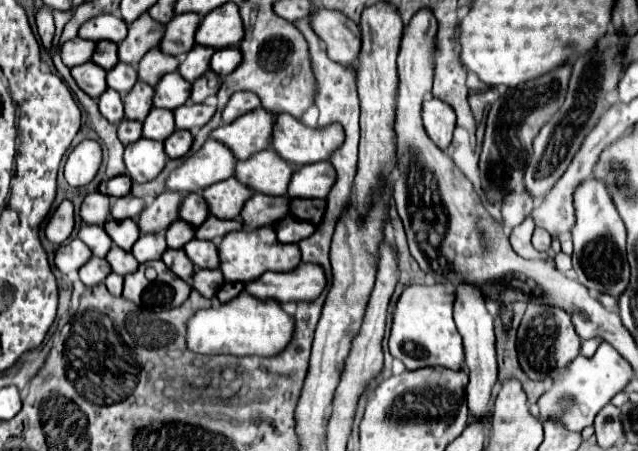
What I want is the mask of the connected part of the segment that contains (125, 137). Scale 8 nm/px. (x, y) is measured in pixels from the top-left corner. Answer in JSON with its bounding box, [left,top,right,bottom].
[117,120,141,146]

